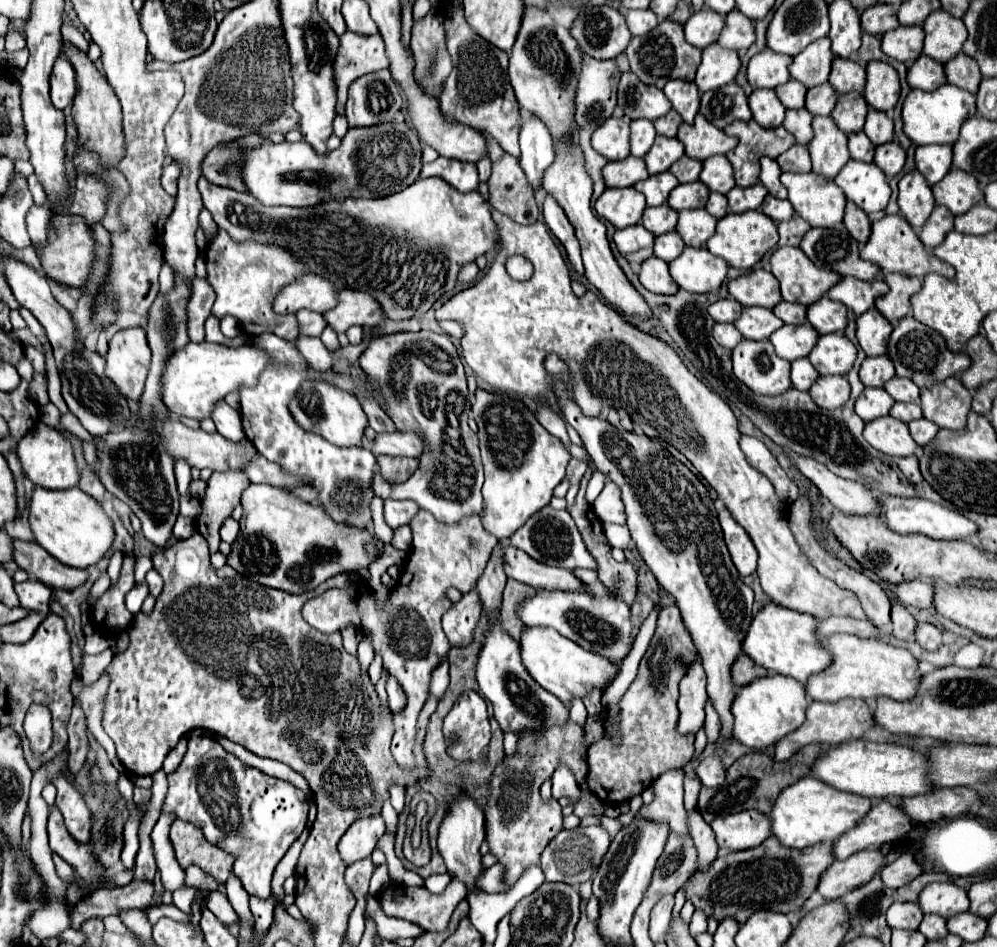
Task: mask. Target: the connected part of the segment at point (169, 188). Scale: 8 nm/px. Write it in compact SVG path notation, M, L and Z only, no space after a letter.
M176 164L166 166L162 176L162 186L170 196L176 196L176 178L178 178L178 166Z

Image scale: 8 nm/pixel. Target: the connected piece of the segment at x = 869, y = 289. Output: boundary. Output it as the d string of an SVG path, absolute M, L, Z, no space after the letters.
M852 276L842 278L834 288L828 290L828 296L836 302L846 304L854 314L864 314L868 308L874 306L874 300L878 296L884 296L888 292L888 284L882 278L876 278L872 282L864 282Z

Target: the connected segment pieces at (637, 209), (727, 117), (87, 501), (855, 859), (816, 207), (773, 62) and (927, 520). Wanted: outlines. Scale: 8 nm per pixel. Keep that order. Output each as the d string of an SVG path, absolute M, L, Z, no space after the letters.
M606 188L594 208L598 216L612 222L616 228L626 228L640 222L646 200L634 188Z
M734 82L720 86L716 90L704 92L700 114L706 120L710 120L716 128L726 128L734 120L748 122L752 118L752 112L748 108L748 98L744 90Z
M36 488L30 498L30 526L36 536L36 542L48 554L52 554L56 560L72 568L88 568L98 564L114 542L112 520L106 516L102 506L80 488L70 490Z
M860 850L846 860L834 860L834 864L822 874L818 892L828 900L838 900L844 894L870 882L872 876L884 868L886 856L880 850Z
M784 172L780 180L788 190L788 200L794 212L812 228L834 228L842 222L846 196L834 180L814 172Z
M770 48L758 52L748 62L748 84L752 88L776 88L790 80L790 66L792 58L786 54L778 54Z
M882 496L882 518L898 534L922 534L934 540L976 540L978 534L978 524L968 520L964 514L922 498Z

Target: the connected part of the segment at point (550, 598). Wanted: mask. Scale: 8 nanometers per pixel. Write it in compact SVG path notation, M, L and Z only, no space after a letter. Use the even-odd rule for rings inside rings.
M538 590L534 598L528 598L518 606L518 616L526 626L554 628L558 634L574 640L582 648L600 654L620 664L632 648L632 612L630 606L616 596L594 596L588 592L562 592L562 590Z

